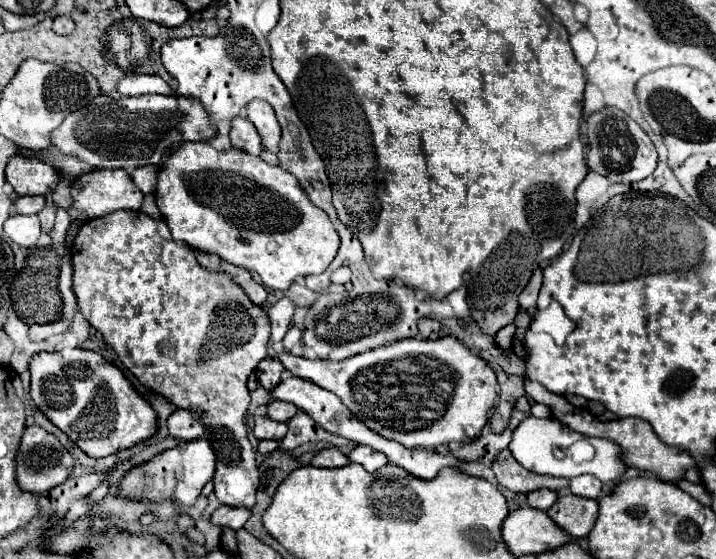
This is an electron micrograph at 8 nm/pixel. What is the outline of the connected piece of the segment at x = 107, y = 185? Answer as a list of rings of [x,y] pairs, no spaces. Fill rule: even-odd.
[[[95,170],[91,174],[83,174],[73,184],[73,206],[67,210],[71,220],[93,220],[107,216],[115,210],[139,210],[143,202],[141,190],[133,184],[131,176],[125,170]]]

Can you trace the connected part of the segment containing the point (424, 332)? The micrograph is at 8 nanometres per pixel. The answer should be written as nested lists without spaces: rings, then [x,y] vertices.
[[[421,318],[419,322],[417,322],[417,328],[419,328],[419,336],[421,338],[429,338],[429,334],[433,332],[433,330],[439,330],[439,320],[431,320],[431,318]]]

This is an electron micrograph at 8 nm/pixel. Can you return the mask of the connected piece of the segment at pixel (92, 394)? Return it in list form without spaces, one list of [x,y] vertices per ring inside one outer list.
[[[65,348],[61,352],[39,352],[31,358],[29,372],[29,394],[35,406],[91,458],[105,458],[133,448],[157,432],[157,412],[153,406],[115,364],[93,350]]]

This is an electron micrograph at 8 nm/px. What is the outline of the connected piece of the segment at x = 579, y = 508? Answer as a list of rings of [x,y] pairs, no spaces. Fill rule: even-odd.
[[[563,494],[553,504],[553,508],[547,510],[547,514],[557,522],[557,526],[561,526],[573,538],[583,538],[591,532],[591,528],[597,522],[599,504],[597,500],[591,500],[591,498]]]

